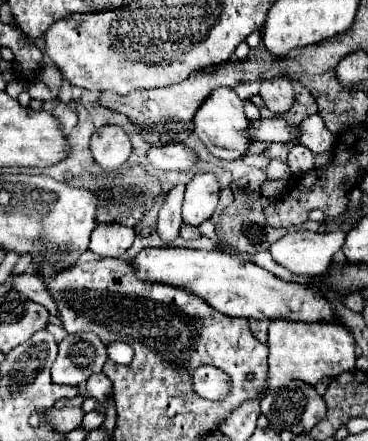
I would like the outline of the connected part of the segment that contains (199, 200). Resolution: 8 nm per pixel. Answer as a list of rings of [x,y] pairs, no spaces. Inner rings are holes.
[[[197,173],[185,191],[183,201],[183,221],[189,225],[199,225],[211,217],[219,199],[219,181],[213,173]]]

